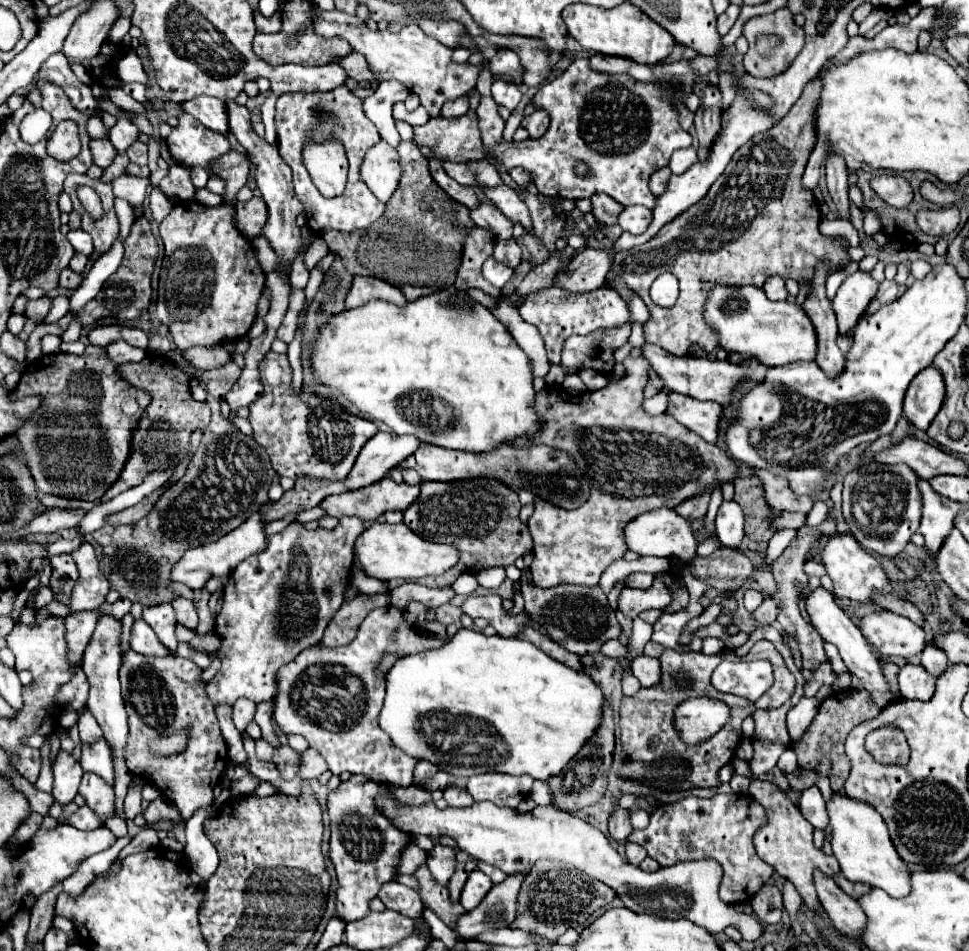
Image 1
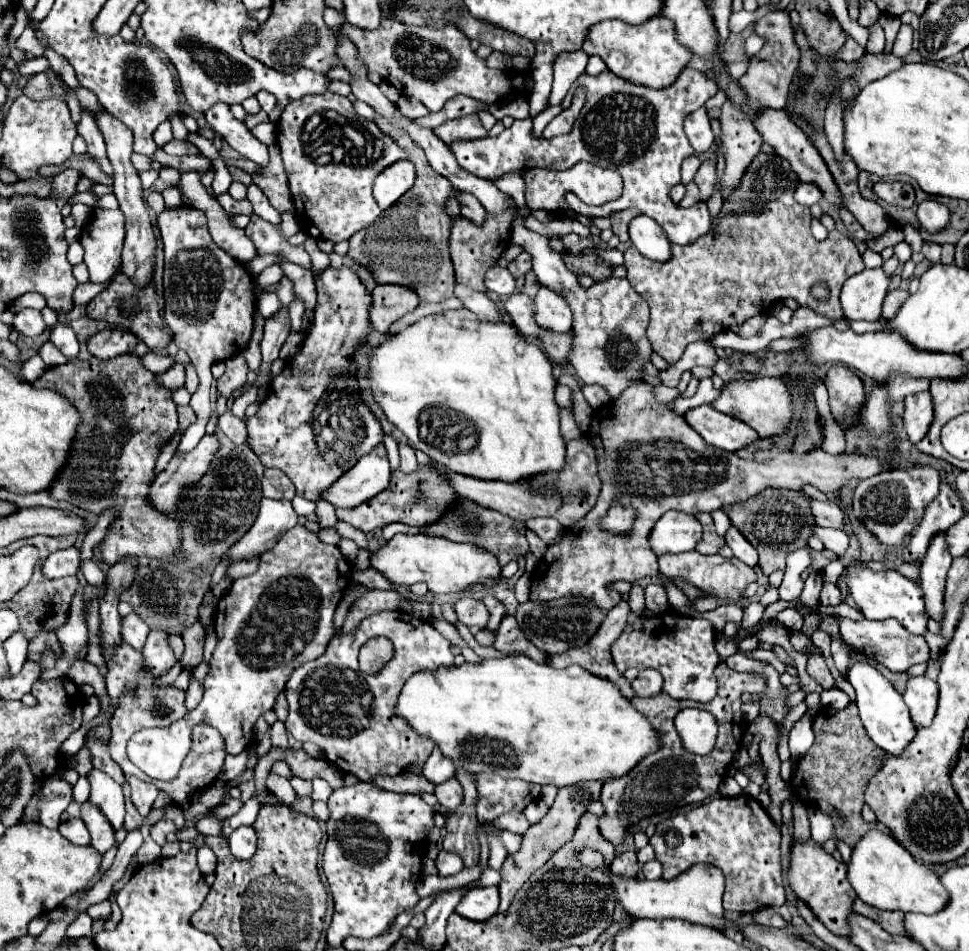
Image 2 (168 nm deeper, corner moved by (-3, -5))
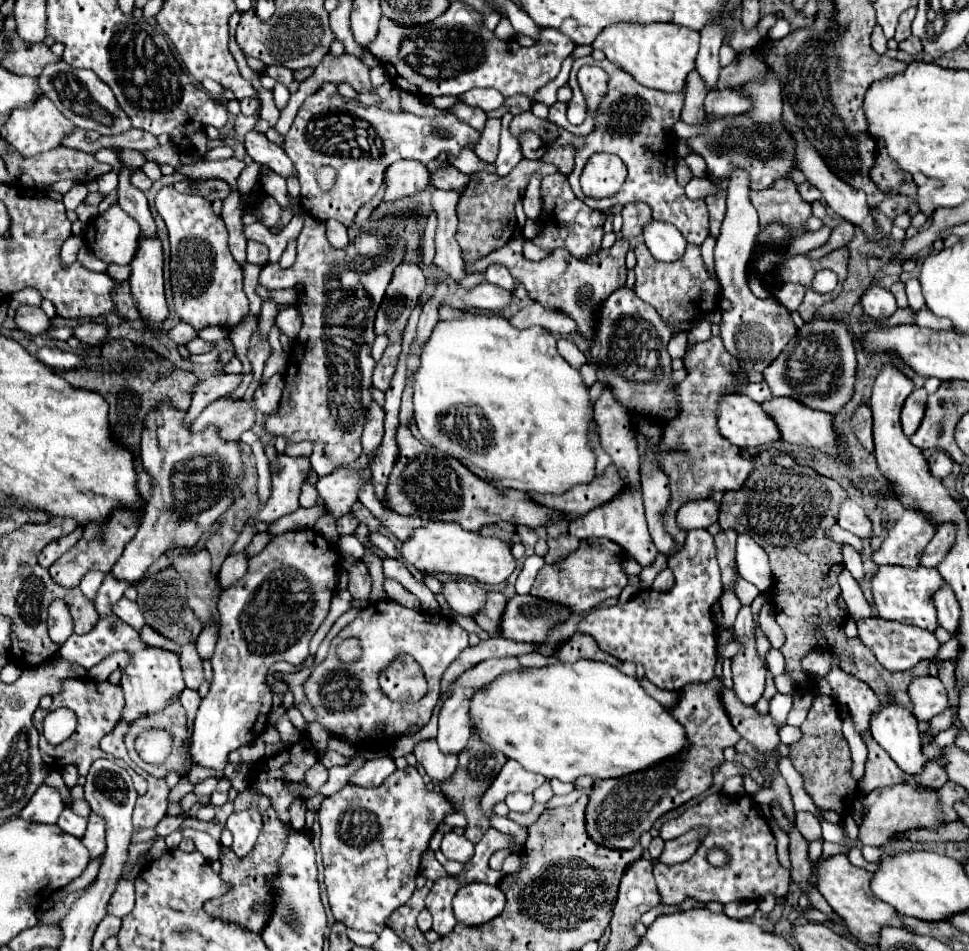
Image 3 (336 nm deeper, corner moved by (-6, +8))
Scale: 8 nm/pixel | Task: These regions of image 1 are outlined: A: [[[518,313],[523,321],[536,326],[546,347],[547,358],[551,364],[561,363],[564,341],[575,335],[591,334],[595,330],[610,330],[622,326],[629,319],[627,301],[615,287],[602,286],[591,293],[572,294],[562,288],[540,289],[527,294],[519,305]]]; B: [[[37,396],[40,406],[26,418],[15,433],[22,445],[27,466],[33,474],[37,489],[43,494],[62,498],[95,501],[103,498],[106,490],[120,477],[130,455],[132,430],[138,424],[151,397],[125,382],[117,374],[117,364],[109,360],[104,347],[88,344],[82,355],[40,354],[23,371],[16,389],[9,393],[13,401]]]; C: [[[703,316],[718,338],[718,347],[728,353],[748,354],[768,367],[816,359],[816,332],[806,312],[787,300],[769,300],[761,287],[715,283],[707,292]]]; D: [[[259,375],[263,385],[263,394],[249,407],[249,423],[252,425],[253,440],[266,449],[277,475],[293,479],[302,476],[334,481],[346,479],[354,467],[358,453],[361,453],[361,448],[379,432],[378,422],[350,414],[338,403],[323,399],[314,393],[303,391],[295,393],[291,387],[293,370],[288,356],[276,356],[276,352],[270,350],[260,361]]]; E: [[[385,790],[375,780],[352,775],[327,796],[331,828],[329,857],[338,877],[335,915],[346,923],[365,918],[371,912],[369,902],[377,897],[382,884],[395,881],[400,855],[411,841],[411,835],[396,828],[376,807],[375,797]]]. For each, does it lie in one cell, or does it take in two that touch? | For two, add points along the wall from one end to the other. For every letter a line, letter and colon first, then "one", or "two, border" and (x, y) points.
A: one
B: one
C: one
D: one
E: one

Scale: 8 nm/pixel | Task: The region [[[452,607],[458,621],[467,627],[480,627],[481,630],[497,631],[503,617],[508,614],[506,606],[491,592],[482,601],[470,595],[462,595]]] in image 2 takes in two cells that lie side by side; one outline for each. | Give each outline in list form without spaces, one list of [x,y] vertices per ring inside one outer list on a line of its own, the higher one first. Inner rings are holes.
[[[489,592],[488,596],[486,596],[483,600],[483,605],[485,605],[487,611],[489,611],[489,621],[486,625],[486,630],[494,631],[498,629],[499,625],[501,625],[501,621],[503,617],[505,617],[508,612],[506,611],[506,606],[503,605],[494,595]]]
[[[462,595],[452,607],[458,621],[467,627],[480,627],[481,630],[485,630],[490,615],[483,604],[483,600],[474,599],[470,595]]]

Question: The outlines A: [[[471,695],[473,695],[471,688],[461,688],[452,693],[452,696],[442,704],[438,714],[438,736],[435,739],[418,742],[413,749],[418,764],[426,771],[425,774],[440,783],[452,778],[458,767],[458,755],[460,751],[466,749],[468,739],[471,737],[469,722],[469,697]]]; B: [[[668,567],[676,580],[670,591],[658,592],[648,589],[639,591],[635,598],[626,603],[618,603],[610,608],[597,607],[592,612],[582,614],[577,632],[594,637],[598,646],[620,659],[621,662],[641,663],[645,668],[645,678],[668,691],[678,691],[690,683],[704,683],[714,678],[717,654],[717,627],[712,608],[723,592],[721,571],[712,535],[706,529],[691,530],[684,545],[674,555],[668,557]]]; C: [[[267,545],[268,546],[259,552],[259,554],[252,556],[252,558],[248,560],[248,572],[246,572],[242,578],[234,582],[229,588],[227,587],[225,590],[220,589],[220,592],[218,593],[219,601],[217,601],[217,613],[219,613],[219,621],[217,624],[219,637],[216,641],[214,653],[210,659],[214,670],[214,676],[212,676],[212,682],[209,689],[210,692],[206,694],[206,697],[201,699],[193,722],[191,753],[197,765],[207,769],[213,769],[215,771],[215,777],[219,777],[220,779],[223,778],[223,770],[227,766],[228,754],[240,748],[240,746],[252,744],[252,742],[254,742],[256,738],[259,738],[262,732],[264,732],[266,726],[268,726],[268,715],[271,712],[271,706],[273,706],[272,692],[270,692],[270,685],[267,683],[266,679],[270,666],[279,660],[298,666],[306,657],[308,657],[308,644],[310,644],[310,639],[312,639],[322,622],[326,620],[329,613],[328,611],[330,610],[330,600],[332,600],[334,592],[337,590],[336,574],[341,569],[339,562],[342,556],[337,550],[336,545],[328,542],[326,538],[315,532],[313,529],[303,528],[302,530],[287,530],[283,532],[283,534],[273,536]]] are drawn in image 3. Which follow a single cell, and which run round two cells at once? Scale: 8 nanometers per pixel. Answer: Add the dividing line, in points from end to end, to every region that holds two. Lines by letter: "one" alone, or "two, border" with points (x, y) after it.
A: two, border (435, 739), (441, 752), (457, 755)
B: one
C: one

